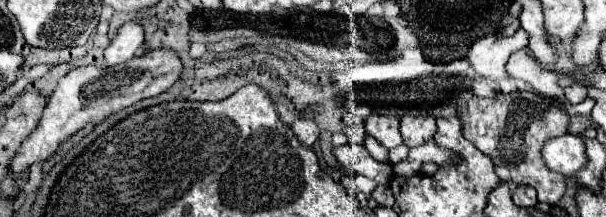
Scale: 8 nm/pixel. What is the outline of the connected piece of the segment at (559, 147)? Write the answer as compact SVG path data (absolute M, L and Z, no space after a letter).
M570 133L548 139L544 143L542 157L550 171L556 171L564 177L576 175L576 171L582 169L586 163L582 139L578 135L570 135Z

